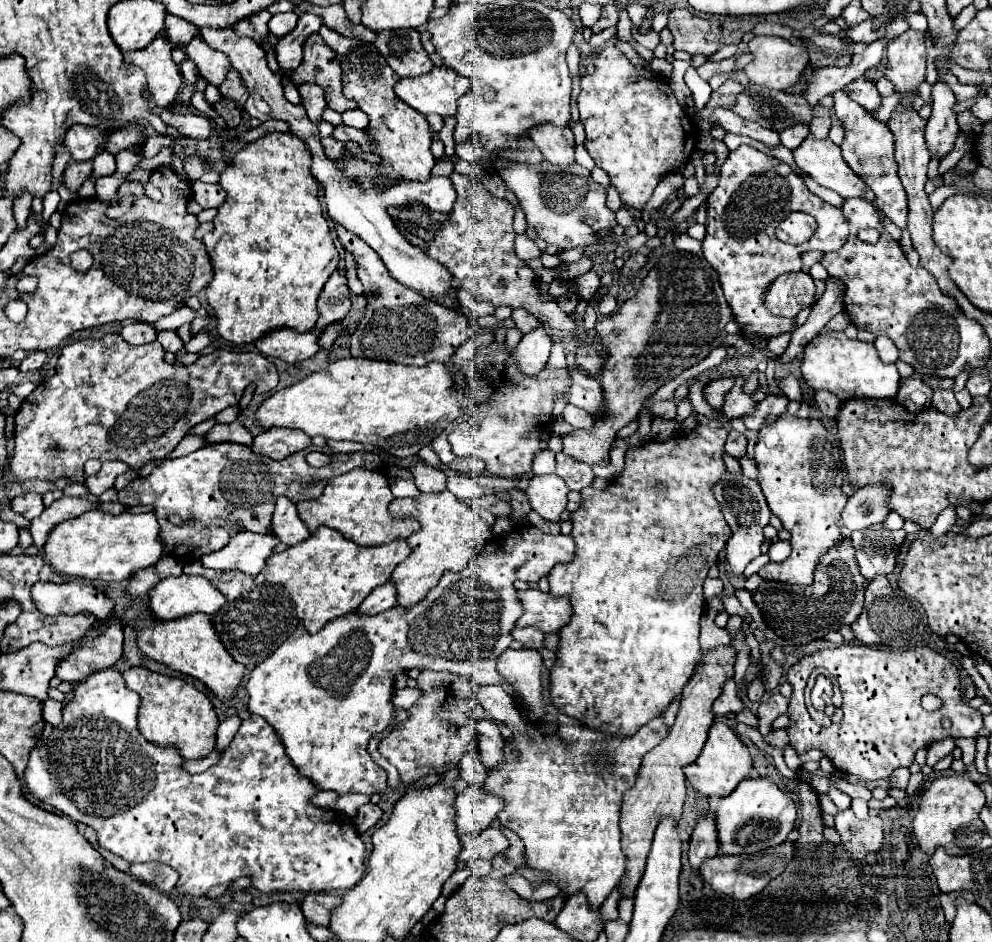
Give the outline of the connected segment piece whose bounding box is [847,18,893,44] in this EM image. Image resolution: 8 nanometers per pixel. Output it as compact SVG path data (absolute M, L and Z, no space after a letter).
M869 18L855 26L851 26L847 32L847 36L854 42L869 44L884 36L886 27L892 22L892 20L893 18L889 18L876 32L873 32L871 20Z

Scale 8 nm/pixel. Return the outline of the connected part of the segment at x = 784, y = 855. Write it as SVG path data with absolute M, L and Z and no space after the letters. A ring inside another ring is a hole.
M785 841L777 847L769 847L763 849L755 855L717 855L707 859L707 863L703 863L703 867L699 869L703 879L711 883L711 887L719 893L725 893L729 897L735 899L749 899L751 895L757 895L761 889L765 889L765 885L775 879L777 875L781 875L785 871L785 867L795 859L795 841Z

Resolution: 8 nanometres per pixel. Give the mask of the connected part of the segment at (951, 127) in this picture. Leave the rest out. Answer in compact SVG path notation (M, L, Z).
M935 83L931 87L933 97L933 115L927 121L925 127L925 143L929 149L931 159L943 159L947 153L951 153L955 139L959 135L957 115L953 113L955 95L945 83Z

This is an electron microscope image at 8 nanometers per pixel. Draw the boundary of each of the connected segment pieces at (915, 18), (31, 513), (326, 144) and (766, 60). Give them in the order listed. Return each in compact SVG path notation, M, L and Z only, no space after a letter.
M907 13L905 21L911 25L911 29L921 29L921 31L927 29L927 19L923 13Z
M27 493L27 495L21 495L21 497L15 497L11 499L11 509L15 513L21 513L25 519L35 519L37 515L43 513L45 505L43 505L43 499L39 493Z
M331 137L321 139L321 143L323 143L323 153L327 155L327 159L337 159L337 157L343 153L343 149L345 149L345 143L335 141L335 139L331 139Z
M753 37L749 41L749 53L753 55L753 61L745 67L745 73L751 85L763 85L777 91L791 91L791 87L799 83L801 75L809 67L807 51L781 37Z

